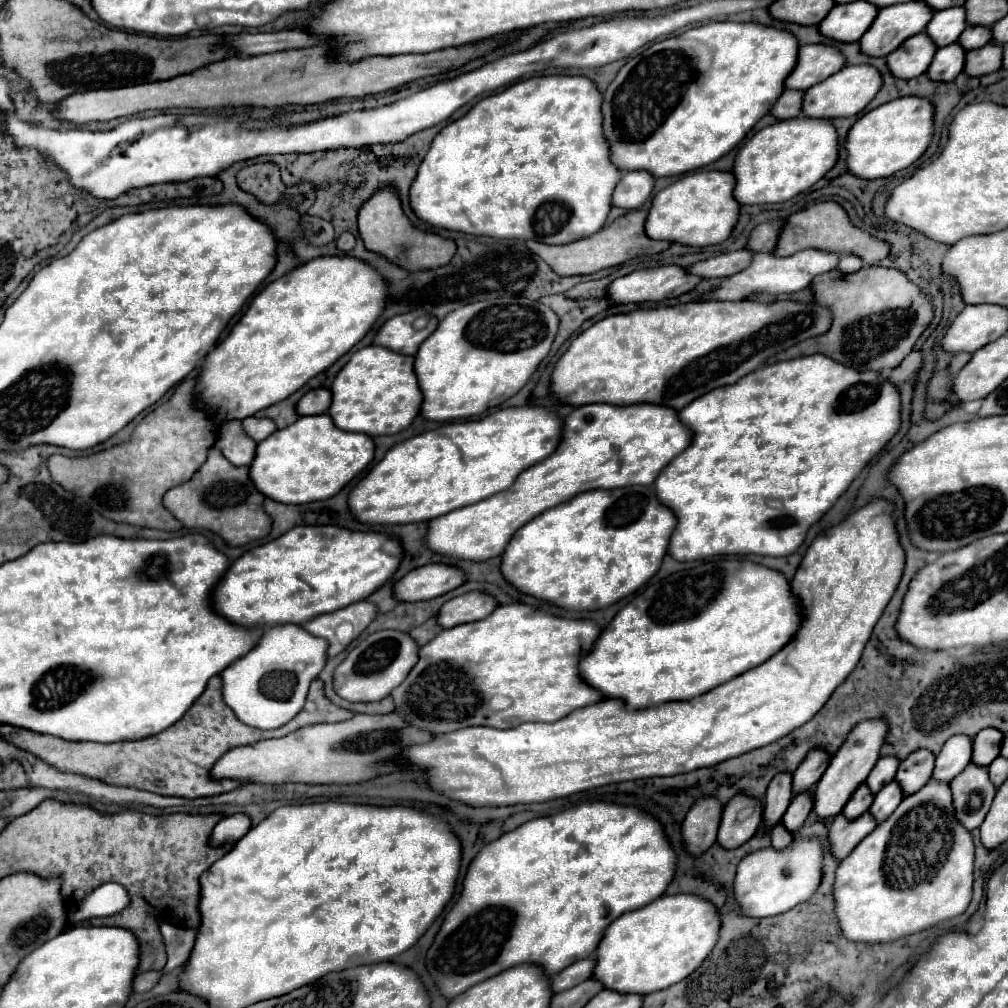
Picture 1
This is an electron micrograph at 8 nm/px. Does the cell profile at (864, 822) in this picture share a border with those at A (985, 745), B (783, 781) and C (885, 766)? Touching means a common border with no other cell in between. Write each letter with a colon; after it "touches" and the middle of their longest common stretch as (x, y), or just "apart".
A: apart
B: apart
C: apart

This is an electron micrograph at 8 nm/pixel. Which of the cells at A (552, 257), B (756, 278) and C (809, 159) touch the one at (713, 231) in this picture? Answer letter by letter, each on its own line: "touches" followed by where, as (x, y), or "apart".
A: touches (651, 236)
B: apart
C: touches (732, 189)

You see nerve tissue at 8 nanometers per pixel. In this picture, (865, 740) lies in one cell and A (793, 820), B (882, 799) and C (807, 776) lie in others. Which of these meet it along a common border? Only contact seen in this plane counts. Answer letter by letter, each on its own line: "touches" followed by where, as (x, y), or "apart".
A: touches (813, 801)
B: apart
C: touches (823, 773)

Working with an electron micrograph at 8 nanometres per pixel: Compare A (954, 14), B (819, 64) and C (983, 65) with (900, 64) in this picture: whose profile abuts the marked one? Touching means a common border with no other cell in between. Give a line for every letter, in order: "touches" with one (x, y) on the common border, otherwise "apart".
A: touches (931, 39)
B: apart
C: apart

